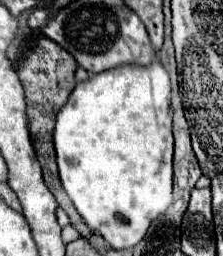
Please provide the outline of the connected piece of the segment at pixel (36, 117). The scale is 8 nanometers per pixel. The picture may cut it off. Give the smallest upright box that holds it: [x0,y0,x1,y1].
[19,35,91,237]

